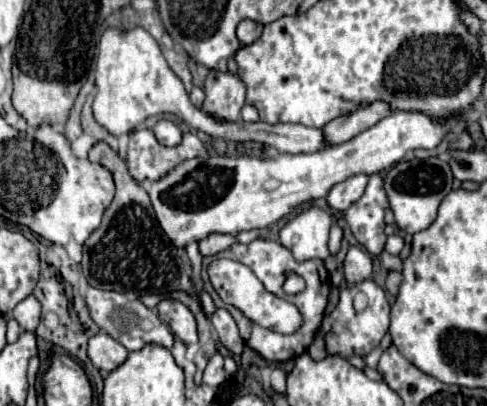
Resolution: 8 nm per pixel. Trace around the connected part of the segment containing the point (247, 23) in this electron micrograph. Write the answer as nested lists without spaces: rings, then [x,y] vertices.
[[[243,20],[237,28],[237,36],[243,44],[253,44],[263,32],[263,24],[261,22],[253,22],[253,20]]]

